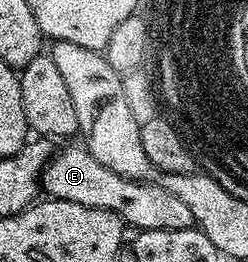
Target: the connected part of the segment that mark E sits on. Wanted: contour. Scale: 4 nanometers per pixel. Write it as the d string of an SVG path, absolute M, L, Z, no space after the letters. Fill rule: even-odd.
M85 145L70 146L67 150L62 150L53 155L46 164L46 169L42 171L40 186L43 191L47 190L50 198L59 198L60 200L68 200L72 204L84 204L88 208L100 208L101 210L111 210L113 214L119 214L123 223L127 227L135 226L135 231L144 230L167 230L168 232L176 232L177 230L188 230L194 226L194 217L192 211L184 204L184 200L180 200L176 196L172 196L172 192L168 192L161 184L154 182L133 182L131 178L120 176L116 172L112 172L108 168L104 168L104 164L100 164L100 160L96 160L86 151Z

